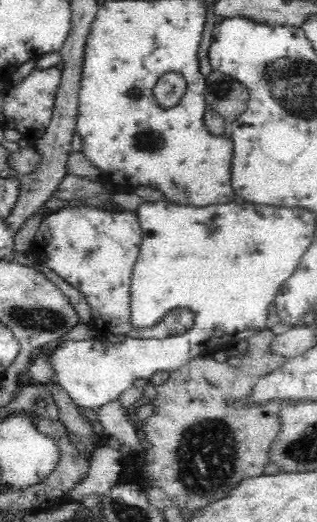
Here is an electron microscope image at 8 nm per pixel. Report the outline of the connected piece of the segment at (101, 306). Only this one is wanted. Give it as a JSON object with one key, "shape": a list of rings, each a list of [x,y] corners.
{"shape":[[[68,204],[42,221],[33,239],[32,251],[44,266],[85,295],[91,307],[91,324],[102,336],[162,339],[193,331],[194,315],[190,308],[185,307],[171,309],[158,325],[150,329],[137,329],[131,323],[131,277],[139,257],[142,237],[136,212],[118,213],[91,206],[71,207]]]}

